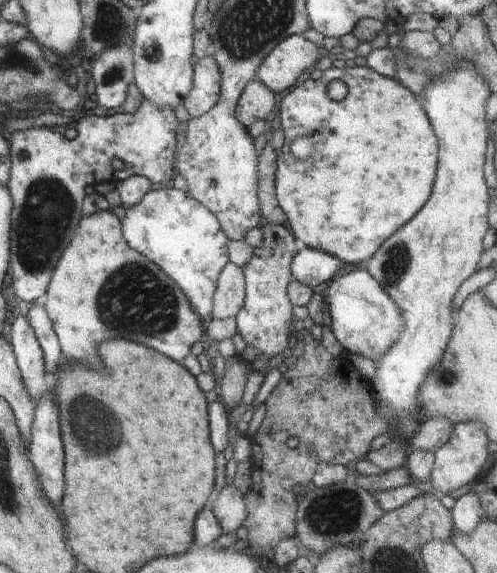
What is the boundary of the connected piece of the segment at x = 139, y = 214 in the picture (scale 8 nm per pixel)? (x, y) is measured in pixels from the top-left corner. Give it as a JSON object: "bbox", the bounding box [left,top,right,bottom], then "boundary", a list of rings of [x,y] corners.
{"bbox":[123,185,229,318],"boundary":[[[169,185],[160,190],[150,190],[142,204],[127,208],[123,224],[128,244],[158,265],[184,290],[200,317],[210,318],[212,294],[218,291],[218,274],[229,264],[227,234],[215,214],[189,193]]]}

